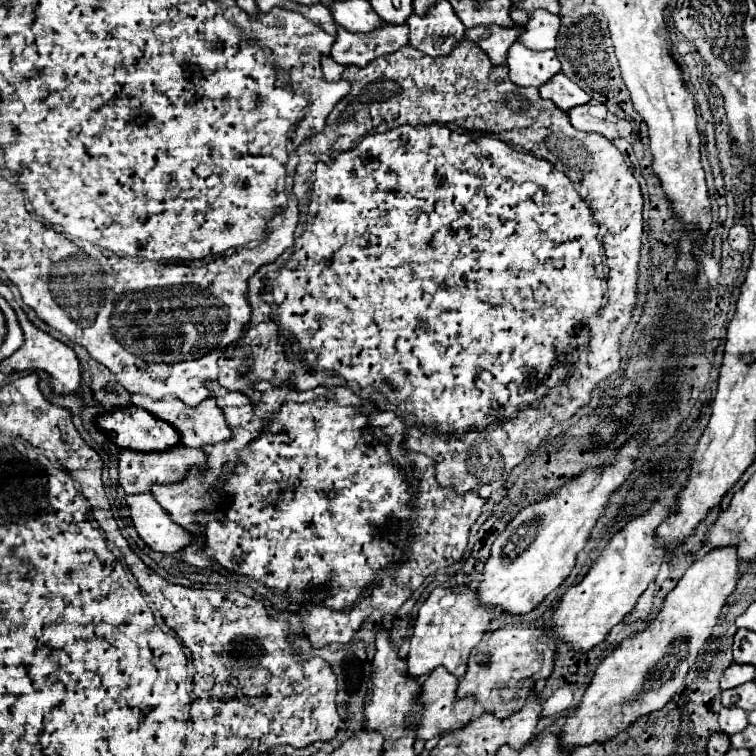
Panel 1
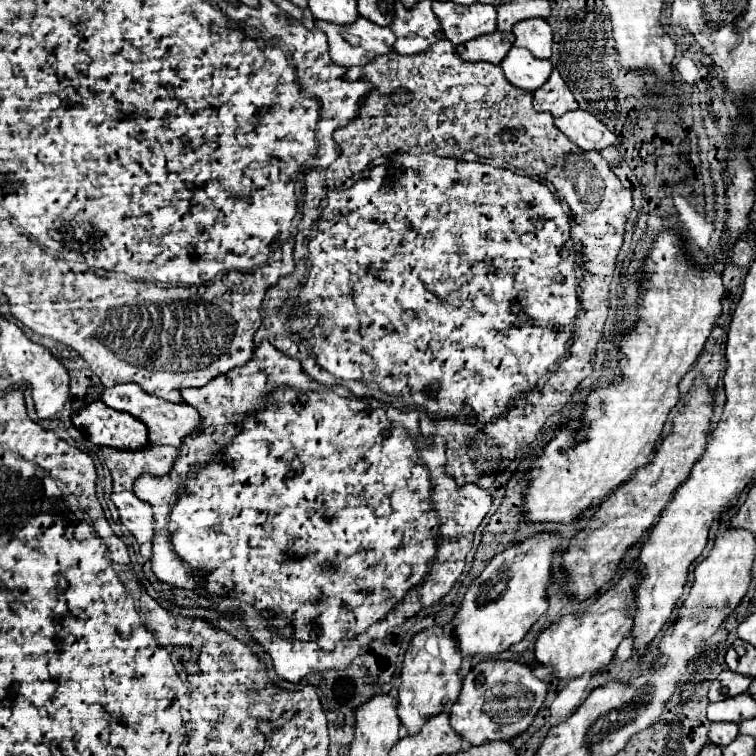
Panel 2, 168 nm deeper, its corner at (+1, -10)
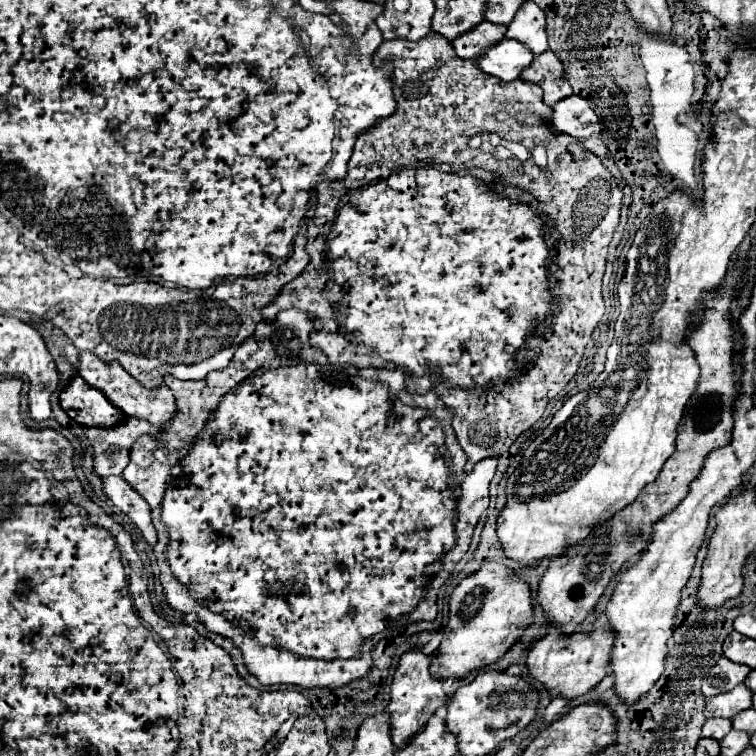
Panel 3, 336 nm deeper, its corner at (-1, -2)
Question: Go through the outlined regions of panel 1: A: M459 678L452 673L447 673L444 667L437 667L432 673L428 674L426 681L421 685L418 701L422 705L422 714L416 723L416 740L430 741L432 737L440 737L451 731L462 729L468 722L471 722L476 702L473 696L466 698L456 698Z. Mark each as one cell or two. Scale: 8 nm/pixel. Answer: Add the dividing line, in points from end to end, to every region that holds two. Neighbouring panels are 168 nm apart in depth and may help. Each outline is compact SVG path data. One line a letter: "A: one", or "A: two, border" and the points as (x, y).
A: one

